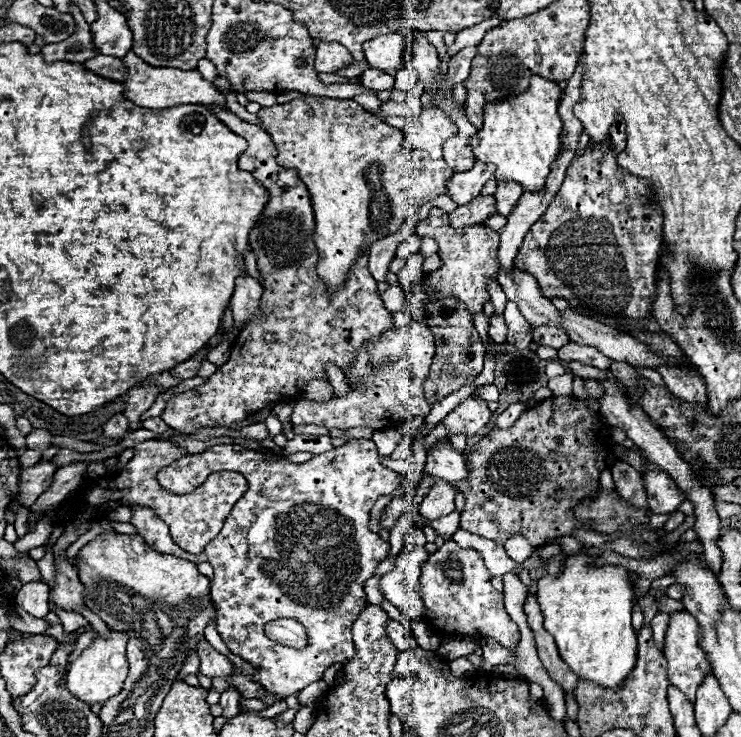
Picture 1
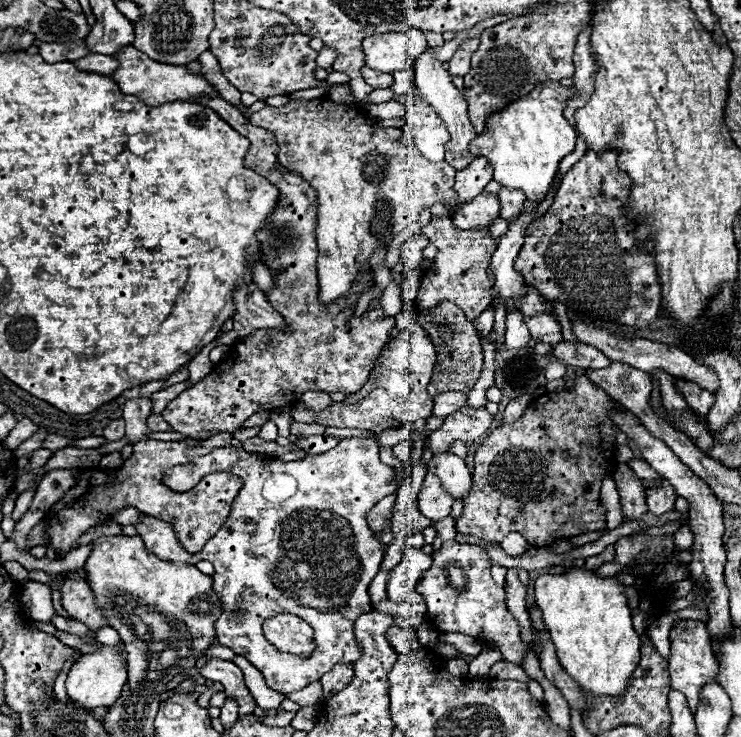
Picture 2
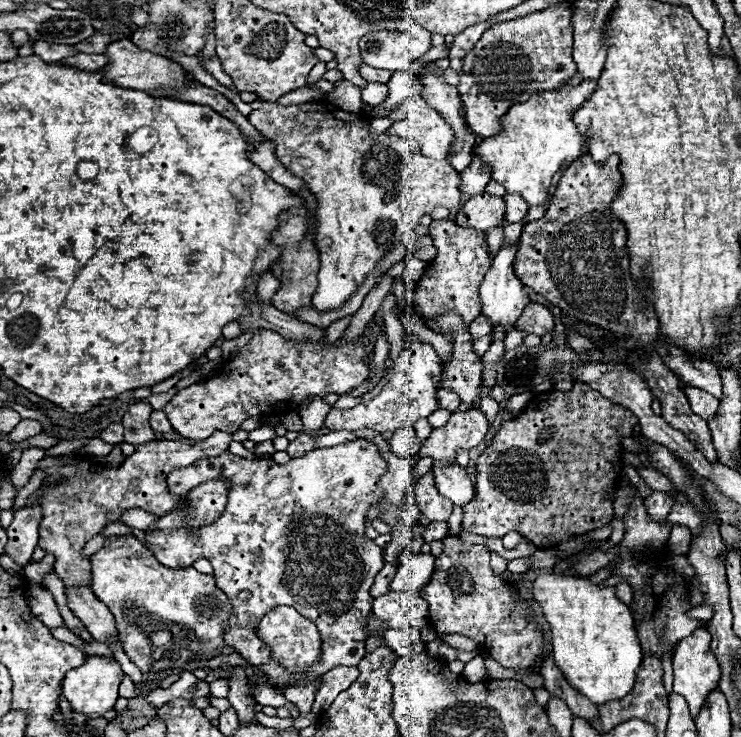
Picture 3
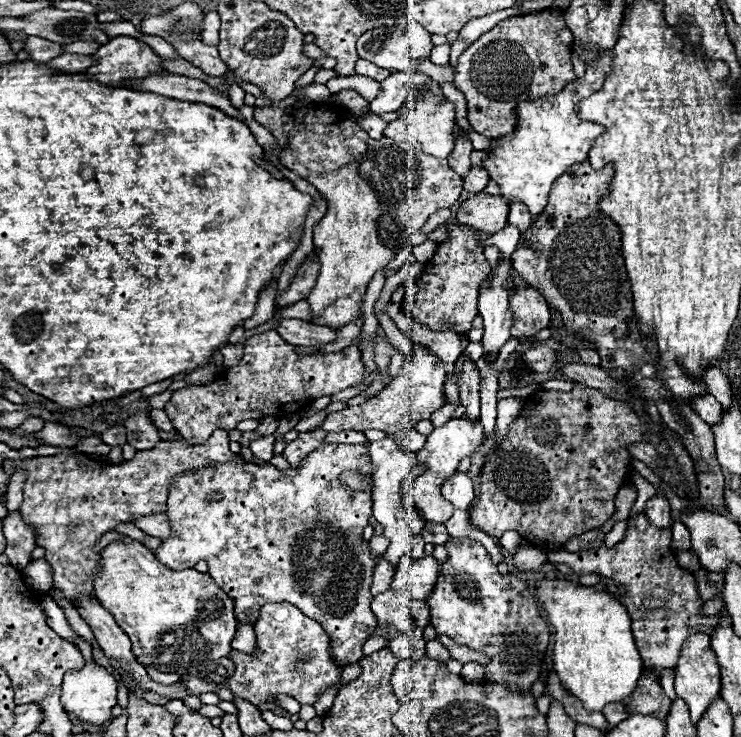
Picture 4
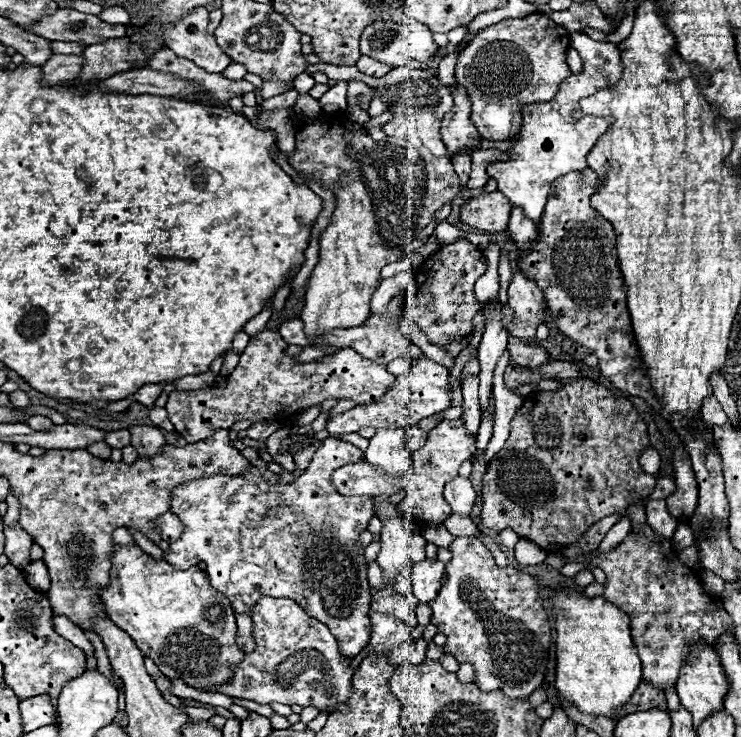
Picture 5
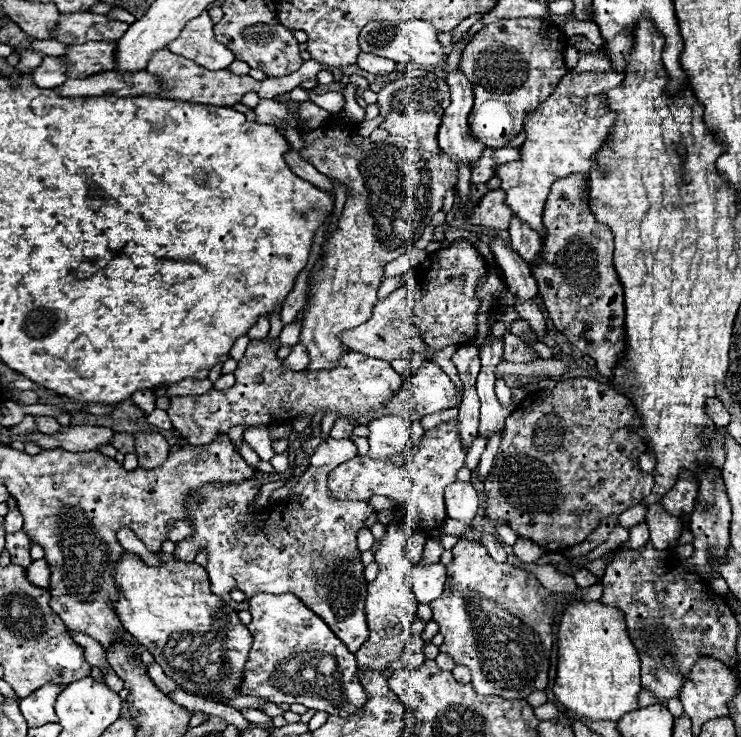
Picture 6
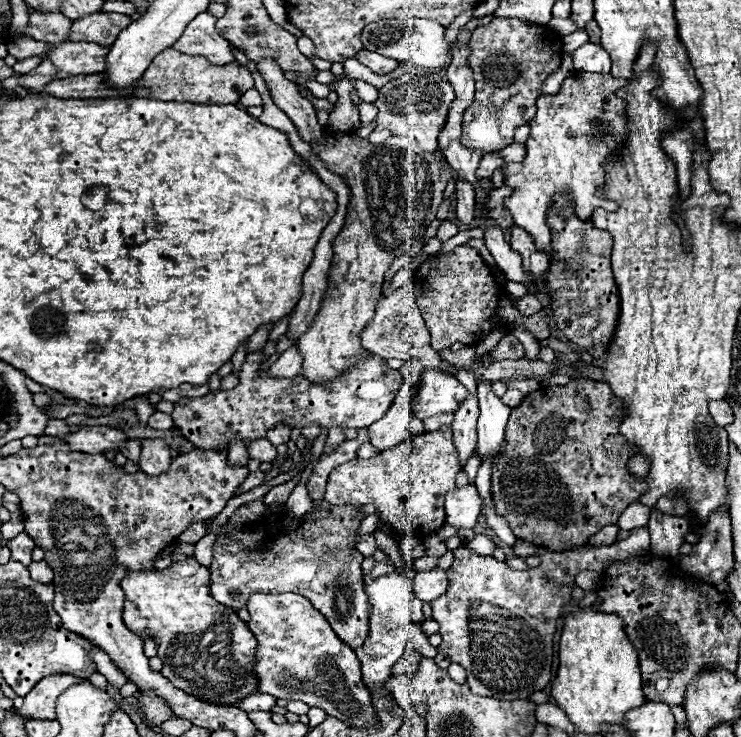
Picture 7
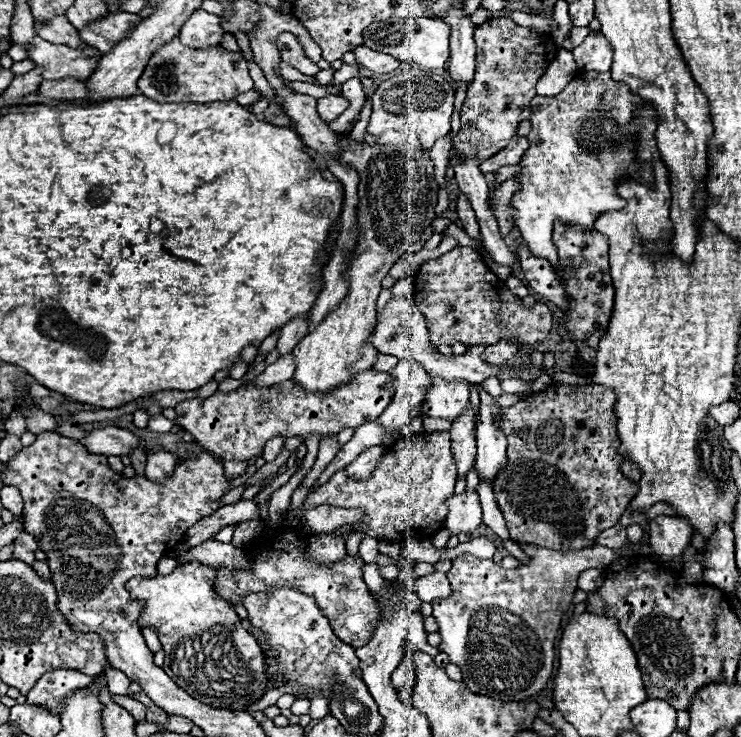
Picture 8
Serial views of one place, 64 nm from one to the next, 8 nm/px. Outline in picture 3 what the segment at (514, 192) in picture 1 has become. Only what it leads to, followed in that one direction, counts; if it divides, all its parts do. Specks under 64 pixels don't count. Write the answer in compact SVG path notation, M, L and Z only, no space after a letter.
M506 194L504 200L506 200L506 222L508 224L512 224L512 222L526 224L528 222L526 216L528 216L528 208L530 208L526 204L526 200L522 200L522 196L518 196L518 194Z

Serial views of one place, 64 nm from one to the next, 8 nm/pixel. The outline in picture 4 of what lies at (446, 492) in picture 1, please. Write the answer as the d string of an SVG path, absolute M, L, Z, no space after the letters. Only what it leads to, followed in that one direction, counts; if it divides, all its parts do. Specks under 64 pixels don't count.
M452 418L444 426L434 428L434 432L426 438L424 448L416 452L418 464L424 464L424 474L412 480L412 494L414 494L418 512L426 518L426 522L444 524L452 516L454 506L442 498L440 486L446 478L450 478L458 470L460 460L466 456L472 456L480 444L482 444L482 424L480 422L470 424L466 418Z

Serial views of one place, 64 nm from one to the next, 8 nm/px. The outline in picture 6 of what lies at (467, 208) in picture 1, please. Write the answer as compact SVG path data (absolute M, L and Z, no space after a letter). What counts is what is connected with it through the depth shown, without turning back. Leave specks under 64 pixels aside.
M492 190L488 192L468 214L468 220L478 226L486 228L496 228L496 230L506 230L510 226L512 210L504 204L506 194L502 190Z

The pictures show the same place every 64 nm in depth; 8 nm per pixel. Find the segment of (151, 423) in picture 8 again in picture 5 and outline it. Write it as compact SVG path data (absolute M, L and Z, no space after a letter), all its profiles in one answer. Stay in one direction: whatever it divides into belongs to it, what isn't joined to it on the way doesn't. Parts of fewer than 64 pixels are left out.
M152 408L152 410L150 410L150 420L152 420L152 424L158 426L158 428L164 428L164 430L168 430L168 432L174 432L174 426L172 426L172 422L168 420L168 414L166 414L164 408Z

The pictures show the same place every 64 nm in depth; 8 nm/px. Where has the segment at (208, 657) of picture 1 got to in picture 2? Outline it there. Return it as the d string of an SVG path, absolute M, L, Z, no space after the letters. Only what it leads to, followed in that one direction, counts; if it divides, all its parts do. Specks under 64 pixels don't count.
M210 658L204 668L200 668L200 674L206 680L218 680L226 688L226 696L232 698L238 704L238 710L242 716L248 716L254 712L256 702L250 694L250 690L244 684L242 670L230 662L230 660L220 660L220 658Z

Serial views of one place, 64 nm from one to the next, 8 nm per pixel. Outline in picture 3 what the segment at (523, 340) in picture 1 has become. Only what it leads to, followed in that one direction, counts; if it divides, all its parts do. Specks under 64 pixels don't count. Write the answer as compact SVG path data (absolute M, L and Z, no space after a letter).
M512 328L512 330L505 335L504 350L514 350L514 348L522 345L524 336L526 336L526 334L522 334L520 330L514 330L514 328Z

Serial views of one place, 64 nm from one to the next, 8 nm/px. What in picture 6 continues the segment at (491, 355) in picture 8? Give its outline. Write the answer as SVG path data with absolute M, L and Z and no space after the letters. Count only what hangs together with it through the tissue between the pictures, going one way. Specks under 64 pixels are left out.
M514 334L504 336L504 354L502 356L504 356L504 360L510 360L510 362L538 360L538 354Z

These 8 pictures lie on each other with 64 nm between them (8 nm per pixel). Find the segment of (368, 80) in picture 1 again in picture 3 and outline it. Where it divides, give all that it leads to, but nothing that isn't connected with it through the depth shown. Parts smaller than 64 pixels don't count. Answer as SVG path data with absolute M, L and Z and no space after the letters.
M364 62L360 64L358 72L362 74L364 80L372 80L372 82L380 82L380 84L386 84L386 82L390 80L390 76L392 76L392 72L382 72L382 70L378 70L378 68L370 68L370 66L364 64Z

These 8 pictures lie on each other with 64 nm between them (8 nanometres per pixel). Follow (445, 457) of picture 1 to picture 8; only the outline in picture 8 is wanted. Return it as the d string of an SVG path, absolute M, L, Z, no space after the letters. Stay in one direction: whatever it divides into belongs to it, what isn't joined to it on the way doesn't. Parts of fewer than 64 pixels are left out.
M464 490L462 494L454 494L448 498L448 516L444 520L444 528L450 530L450 534L460 532L474 532L482 524L482 508L476 492Z

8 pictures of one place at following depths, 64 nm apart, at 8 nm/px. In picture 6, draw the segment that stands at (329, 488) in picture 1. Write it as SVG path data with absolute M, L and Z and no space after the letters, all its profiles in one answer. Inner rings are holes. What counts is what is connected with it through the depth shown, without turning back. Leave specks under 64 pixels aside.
M326 438L310 458L310 466L300 476L300 482L294 486L292 494L300 494L300 504L274 502L266 506L258 514L250 514L248 506L260 492L260 488L252 480L244 480L240 484L224 486L224 488L206 488L198 494L198 502L192 504L190 522L196 528L196 534L190 540L182 540L176 544L174 558L182 562L192 562L198 554L200 546L208 550L208 576L212 584L212 592L220 596L234 610L248 610L248 600L260 592L266 594L294 594L298 596L312 612L316 612L326 624L330 624L332 632L346 644L350 652L358 652L358 648L368 640L368 622L364 612L366 602L366 578L362 566L362 552L356 548L356 534L364 528L366 518L372 514L368 502L354 500L336 500L330 498L326 478L334 466L352 460L358 456L356 444L352 440L332 440ZM232 590L240 590L244 594L242 602L230 598Z

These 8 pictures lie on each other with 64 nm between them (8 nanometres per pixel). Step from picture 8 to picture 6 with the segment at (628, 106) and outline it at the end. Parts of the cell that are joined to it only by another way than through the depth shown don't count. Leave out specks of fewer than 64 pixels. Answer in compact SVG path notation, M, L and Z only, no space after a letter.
M612 68L608 72L568 72L532 116L526 118L526 142L520 146L520 160L500 164L494 174L502 180L502 190L506 192L506 204L512 208L522 222L540 234L544 240L546 228L542 224L542 212L550 186L556 180L562 180L572 174L590 174L596 164L592 156L608 140L610 126L616 122L616 112L606 112L600 118L588 118L582 104L576 104L576 98L588 98L604 94L624 80L622 74L616 74Z

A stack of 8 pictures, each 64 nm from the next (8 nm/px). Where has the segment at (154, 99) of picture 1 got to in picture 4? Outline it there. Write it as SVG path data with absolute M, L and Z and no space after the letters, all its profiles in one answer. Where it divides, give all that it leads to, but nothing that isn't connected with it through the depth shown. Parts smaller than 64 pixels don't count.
M116 36L102 44L94 54L94 64L84 72L86 78L94 78L102 84L118 84L124 78L140 80L148 72L162 72L160 56L156 52L130 36Z

